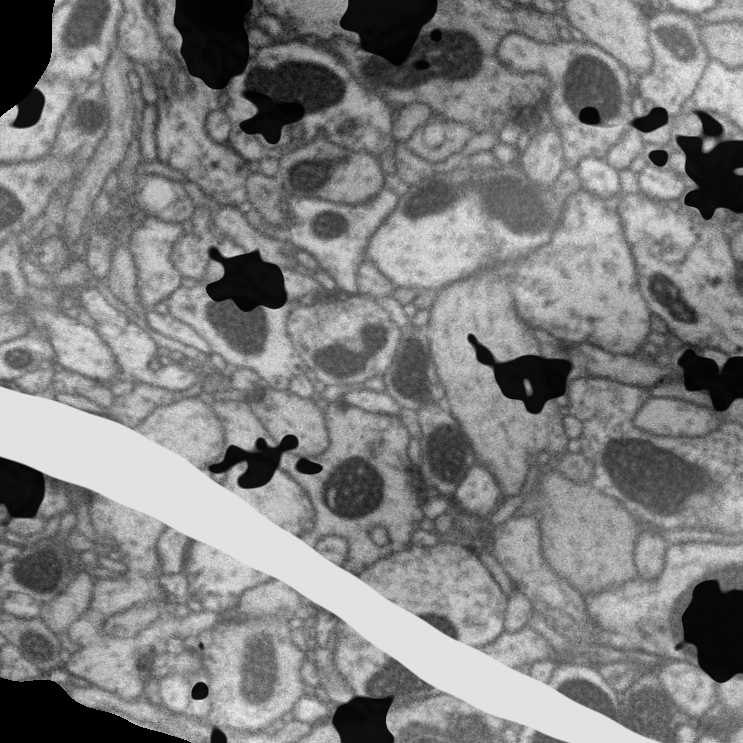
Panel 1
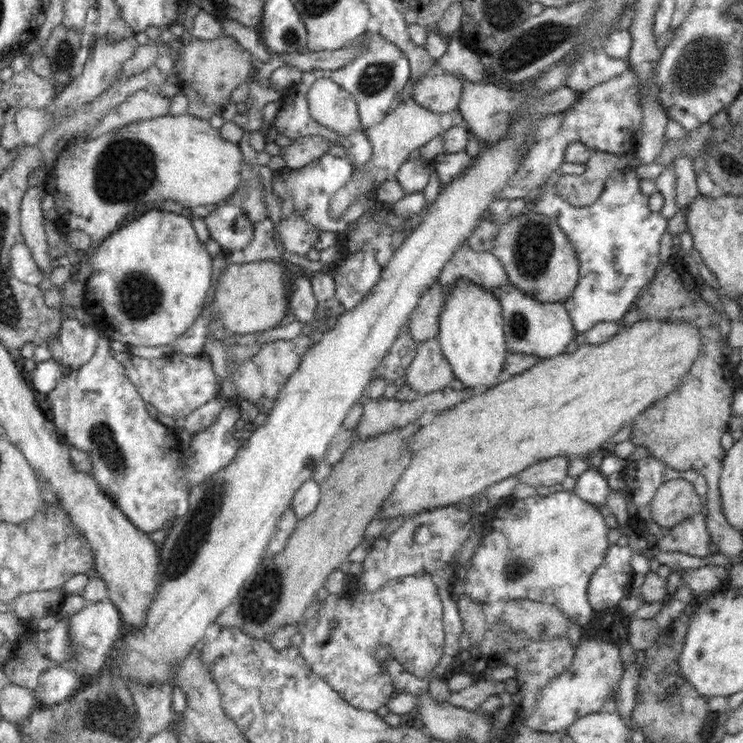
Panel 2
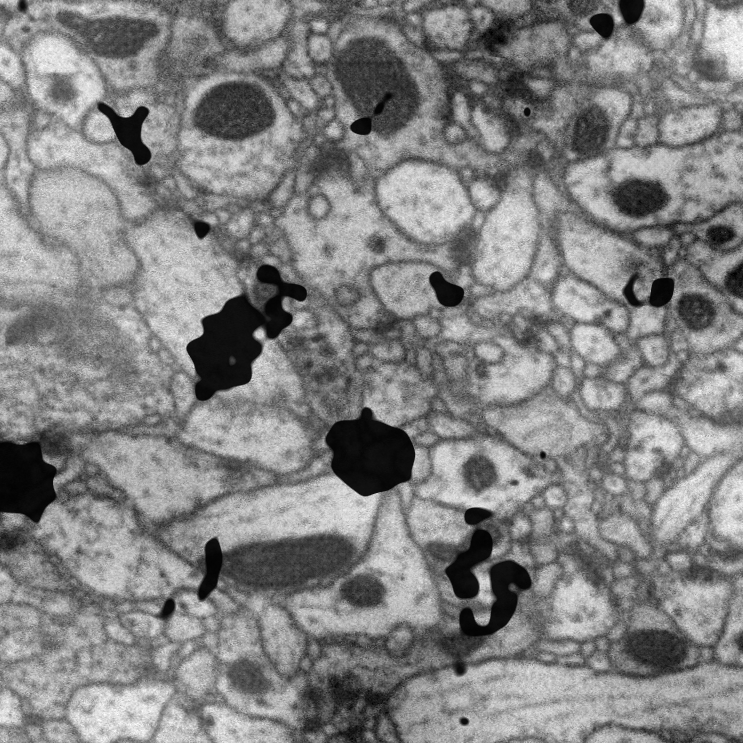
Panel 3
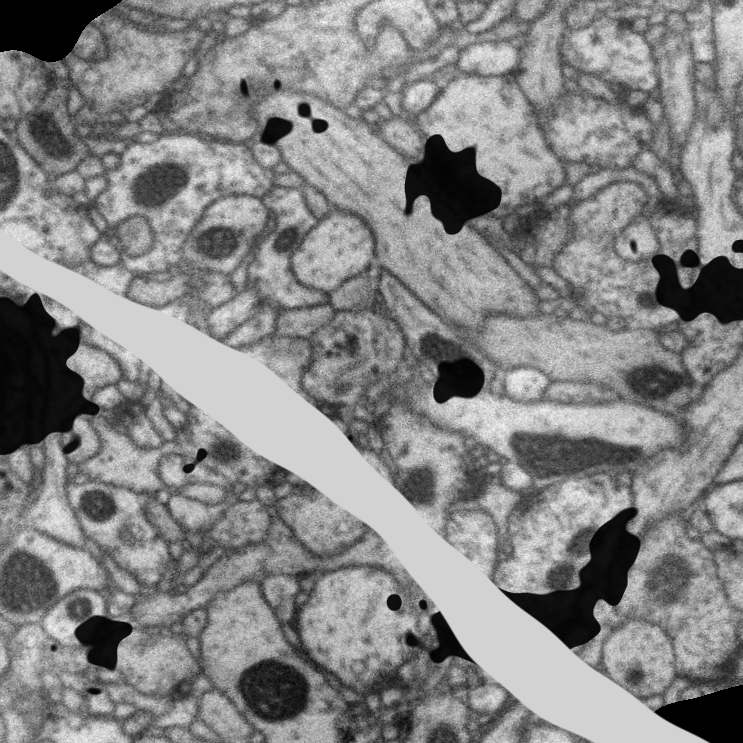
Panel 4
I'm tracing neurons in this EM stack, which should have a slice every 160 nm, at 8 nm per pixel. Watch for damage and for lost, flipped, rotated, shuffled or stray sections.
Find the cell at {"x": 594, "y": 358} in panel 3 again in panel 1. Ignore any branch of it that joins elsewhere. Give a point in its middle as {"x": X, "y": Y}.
{"x": 175, "y": 328}

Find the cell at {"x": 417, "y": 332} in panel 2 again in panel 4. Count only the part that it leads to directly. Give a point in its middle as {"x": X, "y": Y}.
{"x": 302, "y": 321}

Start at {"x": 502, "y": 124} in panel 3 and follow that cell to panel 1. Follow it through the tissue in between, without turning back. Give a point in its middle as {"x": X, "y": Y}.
{"x": 172, "y": 547}

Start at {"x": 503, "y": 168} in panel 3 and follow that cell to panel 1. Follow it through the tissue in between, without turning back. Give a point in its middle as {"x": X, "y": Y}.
{"x": 254, "y": 665}

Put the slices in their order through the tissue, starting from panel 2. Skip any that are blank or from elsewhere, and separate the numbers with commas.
2, 4, 1, 3

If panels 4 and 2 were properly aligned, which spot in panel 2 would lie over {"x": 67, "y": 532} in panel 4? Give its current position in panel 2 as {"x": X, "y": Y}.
{"x": 355, "y": 50}

